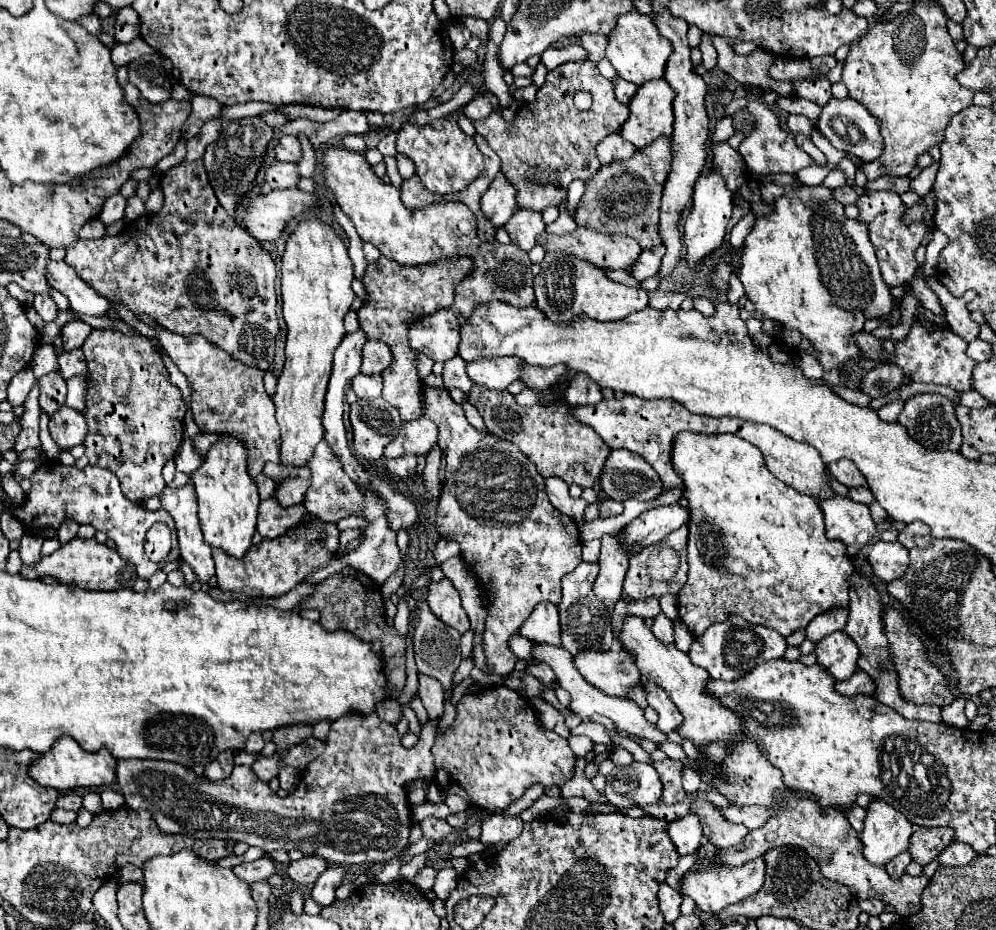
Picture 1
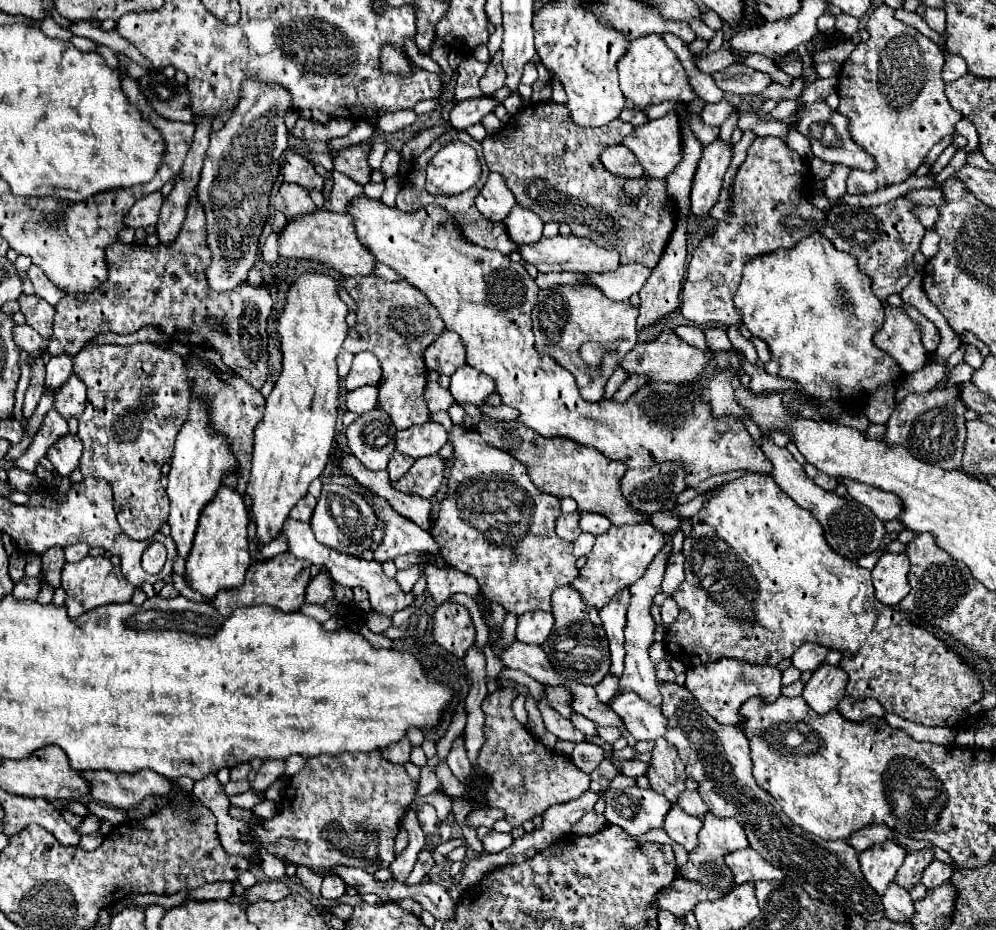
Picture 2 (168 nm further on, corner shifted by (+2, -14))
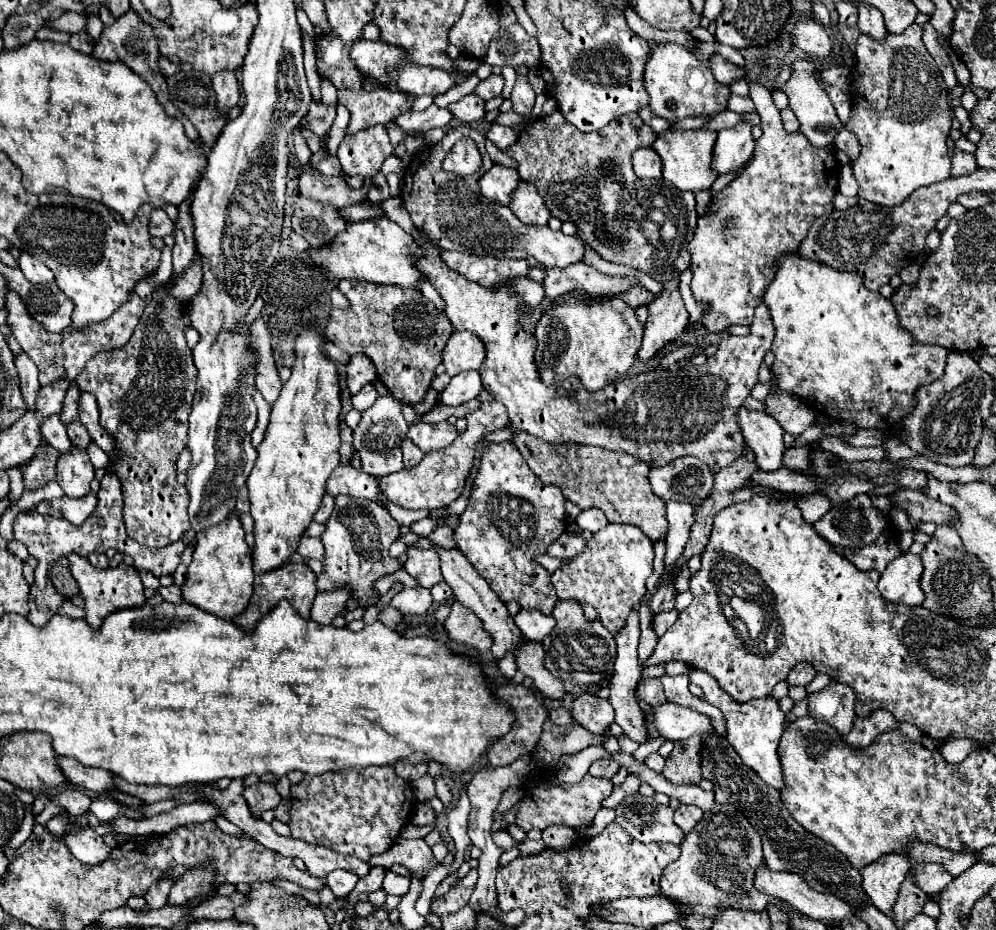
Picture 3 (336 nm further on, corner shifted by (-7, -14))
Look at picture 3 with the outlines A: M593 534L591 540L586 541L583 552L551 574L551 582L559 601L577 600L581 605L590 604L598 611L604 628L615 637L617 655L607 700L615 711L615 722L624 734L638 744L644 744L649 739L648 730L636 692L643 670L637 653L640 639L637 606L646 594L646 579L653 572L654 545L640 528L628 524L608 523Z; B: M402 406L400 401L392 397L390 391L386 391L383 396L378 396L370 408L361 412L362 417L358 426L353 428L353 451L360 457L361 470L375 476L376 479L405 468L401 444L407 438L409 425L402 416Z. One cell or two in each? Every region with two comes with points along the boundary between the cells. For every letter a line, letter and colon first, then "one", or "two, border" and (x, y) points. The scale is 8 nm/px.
A: two, border (636, 609), (627, 617), (624, 626), (615, 637)
B: one

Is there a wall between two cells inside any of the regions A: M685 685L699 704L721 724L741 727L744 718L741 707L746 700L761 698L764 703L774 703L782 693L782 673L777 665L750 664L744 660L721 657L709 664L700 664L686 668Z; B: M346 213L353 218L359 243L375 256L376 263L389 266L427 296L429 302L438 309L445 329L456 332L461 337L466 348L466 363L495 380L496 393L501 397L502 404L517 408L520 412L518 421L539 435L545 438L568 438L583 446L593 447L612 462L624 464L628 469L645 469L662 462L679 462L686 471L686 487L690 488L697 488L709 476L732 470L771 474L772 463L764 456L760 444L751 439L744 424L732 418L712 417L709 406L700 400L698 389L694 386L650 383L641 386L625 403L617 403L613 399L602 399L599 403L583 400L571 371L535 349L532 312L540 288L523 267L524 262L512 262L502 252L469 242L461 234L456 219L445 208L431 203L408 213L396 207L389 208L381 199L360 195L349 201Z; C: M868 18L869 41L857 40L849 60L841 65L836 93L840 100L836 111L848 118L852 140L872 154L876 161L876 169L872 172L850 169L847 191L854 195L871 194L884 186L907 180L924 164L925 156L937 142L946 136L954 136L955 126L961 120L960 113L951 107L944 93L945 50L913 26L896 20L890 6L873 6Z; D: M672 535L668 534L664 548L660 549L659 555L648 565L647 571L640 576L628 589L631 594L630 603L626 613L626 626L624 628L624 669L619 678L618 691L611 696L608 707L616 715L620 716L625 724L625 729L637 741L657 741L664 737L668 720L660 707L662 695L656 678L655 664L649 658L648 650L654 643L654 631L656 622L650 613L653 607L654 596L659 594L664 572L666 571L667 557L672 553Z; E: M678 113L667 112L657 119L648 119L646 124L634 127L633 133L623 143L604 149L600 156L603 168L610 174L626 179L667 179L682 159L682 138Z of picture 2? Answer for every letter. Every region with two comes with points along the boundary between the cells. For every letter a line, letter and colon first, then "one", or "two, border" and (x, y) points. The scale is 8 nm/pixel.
A: one
B: one
C: one
D: two, border (618, 691), (634, 691), (648, 703), (659, 706)
E: two, border (621, 143), (634, 155), (645, 177)

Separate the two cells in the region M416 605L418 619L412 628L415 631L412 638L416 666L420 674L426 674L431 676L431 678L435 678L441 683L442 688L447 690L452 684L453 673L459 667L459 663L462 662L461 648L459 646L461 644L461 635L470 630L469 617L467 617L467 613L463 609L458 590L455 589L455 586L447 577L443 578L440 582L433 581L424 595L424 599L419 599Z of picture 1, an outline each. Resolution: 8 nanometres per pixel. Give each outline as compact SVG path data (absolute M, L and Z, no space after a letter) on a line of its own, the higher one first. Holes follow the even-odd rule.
M447 577L440 582L433 581L424 600L433 611L434 617L441 619L446 626L458 630L458 634L465 634L470 630L470 620L463 609L458 590Z
M419 599L417 605L418 619L412 628L415 631L413 635L413 648L415 652L415 662L420 674L426 674L435 678L441 683L442 688L449 688L452 684L453 673L462 662L461 657L461 635L458 630L454 630L441 622L441 619L434 617L433 611L429 609L424 599Z

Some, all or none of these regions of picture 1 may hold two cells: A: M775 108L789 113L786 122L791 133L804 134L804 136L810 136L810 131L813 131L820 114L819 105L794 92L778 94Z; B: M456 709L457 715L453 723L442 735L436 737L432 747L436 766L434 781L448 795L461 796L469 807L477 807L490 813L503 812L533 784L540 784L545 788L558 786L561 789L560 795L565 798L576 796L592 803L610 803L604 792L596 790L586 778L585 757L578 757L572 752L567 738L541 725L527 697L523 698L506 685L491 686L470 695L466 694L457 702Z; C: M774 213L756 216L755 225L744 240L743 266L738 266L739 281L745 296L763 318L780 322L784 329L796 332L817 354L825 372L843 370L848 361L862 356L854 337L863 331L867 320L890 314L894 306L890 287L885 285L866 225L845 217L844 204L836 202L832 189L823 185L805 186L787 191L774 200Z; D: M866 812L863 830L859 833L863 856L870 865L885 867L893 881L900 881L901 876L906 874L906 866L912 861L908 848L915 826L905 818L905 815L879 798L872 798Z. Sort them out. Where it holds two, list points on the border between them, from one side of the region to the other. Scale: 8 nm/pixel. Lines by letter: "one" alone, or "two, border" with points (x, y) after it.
A: two, border (789, 114), (801, 113), (806, 115), (814, 125)
B: two, border (578, 757), (575, 761), (575, 773), (561, 788)
C: one
D: two, border (907, 850), (901, 851), (883, 866)

